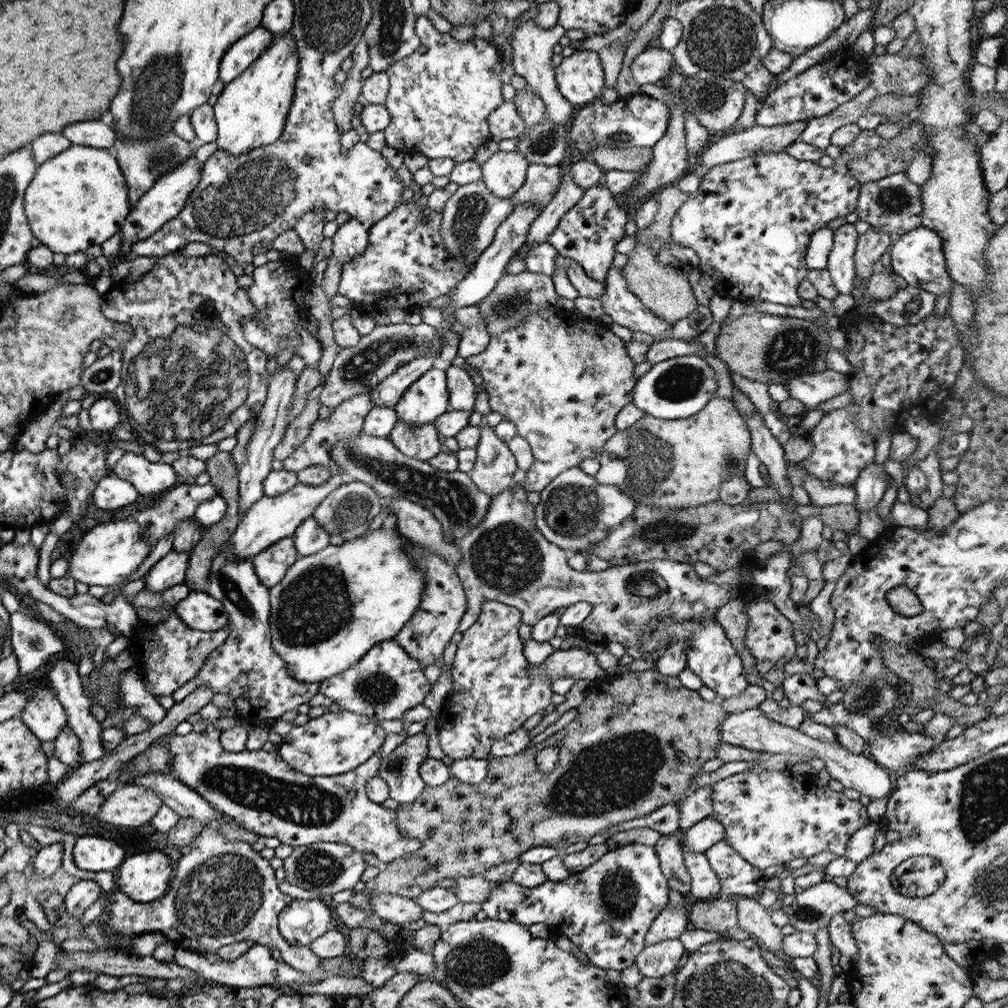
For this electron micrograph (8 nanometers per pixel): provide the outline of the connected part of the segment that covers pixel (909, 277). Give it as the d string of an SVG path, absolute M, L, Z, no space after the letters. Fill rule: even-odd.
M923 226L904 232L895 244L891 244L889 254L892 273L901 277L908 287L926 290L934 295L950 294L951 280L945 267L941 245L939 235Z

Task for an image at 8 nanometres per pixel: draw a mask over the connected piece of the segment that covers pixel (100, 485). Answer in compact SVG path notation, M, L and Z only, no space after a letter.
M112 474L98 480L91 493L92 504L101 510L111 511L132 504L137 496L139 493L129 481L121 480Z

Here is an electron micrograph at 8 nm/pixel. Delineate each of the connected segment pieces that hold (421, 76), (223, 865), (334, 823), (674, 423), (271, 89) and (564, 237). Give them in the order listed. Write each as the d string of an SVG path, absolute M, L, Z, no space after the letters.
M425 14L417 16L414 33L419 39L422 51L413 51L405 59L396 60L386 68L388 91L382 102L390 119L382 131L385 145L404 154L418 152L425 158L449 158L455 163L474 159L477 148L490 141L486 118L497 108L503 97L500 91L501 57L499 49L491 42L476 37L455 40L449 34L439 33Z
M201 826L194 837L191 849L187 854L181 855L175 868L175 876L170 878L168 890L160 899L140 903L128 899L120 891L106 895L104 901L107 924L103 926L106 933L114 940L114 944L128 942L128 940L141 933L159 932L165 935L167 942L177 949L193 952L214 953L217 948L239 942L239 940L253 940L255 944L267 948L276 948L279 951L282 962L288 964L301 974L310 974L310 982L323 980L329 974L320 965L320 958L315 956L308 946L288 945L283 940L277 928L278 914L293 899L287 894L282 894L275 883L273 868L269 867L268 860L253 851L250 843L231 840L218 834L208 826Z
M207 728L201 733L191 731L185 736L171 733L167 741L169 765L172 768L169 776L198 792L209 804L214 804L221 813L230 816L247 831L258 836L277 838L281 844L293 848L314 842L345 844L357 852L371 852L381 866L414 853L421 846L419 840L400 834L395 820L396 813L392 809L375 804L365 796L364 784L377 775L383 760L380 756L381 748L363 765L349 772L335 776L307 776L285 765L278 754L269 754L262 749L225 752L218 743L219 735L220 731L213 728Z
M713 397L689 418L661 420L645 414L629 428L615 431L605 441L599 456L599 469L594 475L599 484L618 485L636 502L636 506L644 504L654 509L687 508L717 500L721 482L728 476L742 474L744 471L749 448L748 427L739 416L737 407L724 398Z
M289 32L274 35L266 50L256 56L250 66L228 82L217 95L212 106L216 122L216 138L213 141L216 143L216 150L239 156L273 144L283 132L298 70L293 37Z
M602 185L589 187L585 189L577 204L561 216L546 242L565 259L577 262L588 278L601 283L612 266L611 259L615 254L613 247L623 237L623 225L628 217L628 210L616 205L607 188Z

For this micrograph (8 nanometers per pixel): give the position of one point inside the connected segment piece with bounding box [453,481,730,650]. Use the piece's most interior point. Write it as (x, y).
(505, 558)

